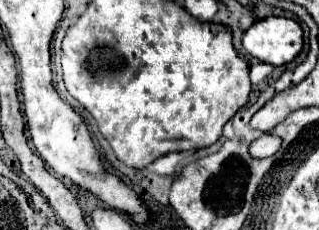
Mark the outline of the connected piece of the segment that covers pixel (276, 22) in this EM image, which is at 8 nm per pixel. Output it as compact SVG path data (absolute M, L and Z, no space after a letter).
M267 17L253 23L243 35L243 49L261 63L287 65L303 47L303 31L287 17Z

